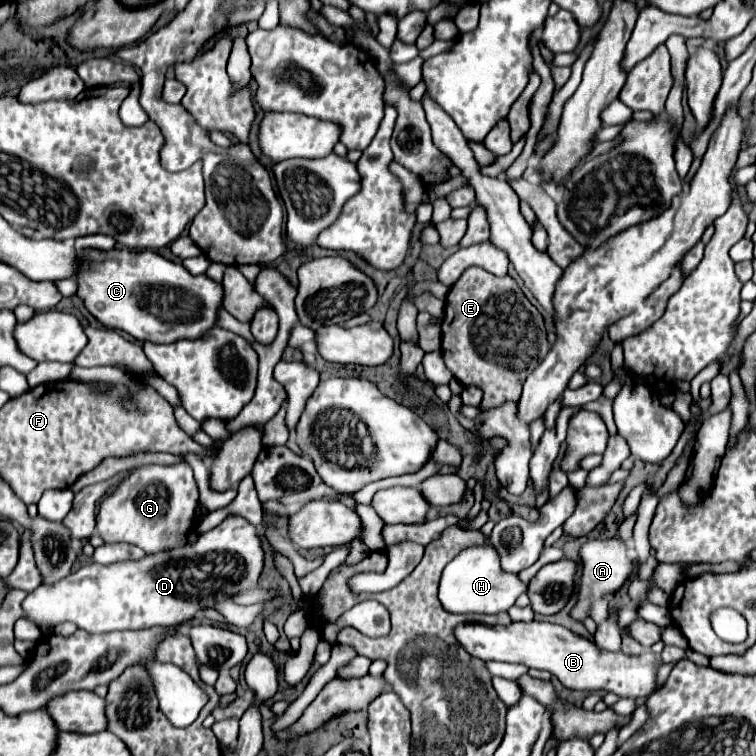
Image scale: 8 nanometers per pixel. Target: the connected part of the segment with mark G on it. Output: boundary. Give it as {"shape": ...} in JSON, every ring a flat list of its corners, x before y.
{"shape":[[187,462,175,466,139,466,115,488,113,494,101,500,97,532,105,542,135,544,145,554,167,552,175,546,183,546,187,542,187,534,199,524,195,516,197,506,199,490]]}

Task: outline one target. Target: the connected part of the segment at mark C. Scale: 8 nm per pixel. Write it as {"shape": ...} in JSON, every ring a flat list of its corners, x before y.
{"shape":[[113,248,107,252,101,250,81,250,81,264,77,268,77,296,83,300,89,314,93,314,103,326,113,330,123,330,133,338,157,344,171,344,181,338,193,340,195,336,203,336,203,332,211,330,217,320,217,308,223,300,221,284,209,280,207,276,193,276,181,264,165,260,153,250,129,250,129,248]]}

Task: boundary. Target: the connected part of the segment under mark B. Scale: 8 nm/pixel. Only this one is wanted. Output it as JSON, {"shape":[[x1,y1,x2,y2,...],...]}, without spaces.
{"shape":[[511,622,509,626,487,626,487,624,457,624,455,638,465,652,483,662,497,660,509,664,525,664,527,668,549,670,563,686,571,690,603,690,617,696,649,696,655,690,655,676,661,666,653,652,641,656,623,656,623,652,601,652,595,642,589,642,571,630,547,624,547,622]]}

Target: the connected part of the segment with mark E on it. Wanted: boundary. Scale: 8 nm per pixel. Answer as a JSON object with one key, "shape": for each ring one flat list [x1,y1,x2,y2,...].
{"shape":[[477,266,467,268,451,286,441,332,445,334,445,346,441,346,445,366,461,384,475,384,483,390,481,408,519,400,525,378,543,362,551,348,543,316,525,298,517,282,511,276,497,278]]}

